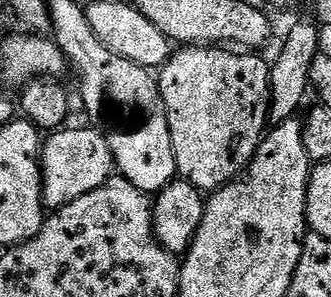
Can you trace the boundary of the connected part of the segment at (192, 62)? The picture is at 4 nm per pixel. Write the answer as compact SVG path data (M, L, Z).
M181 47L162 65L157 77L165 110L169 116L169 130L173 136L175 163L180 180L202 191L216 191L236 181L253 162L261 138L267 132L269 120L268 60L253 51L234 51L229 47Z

